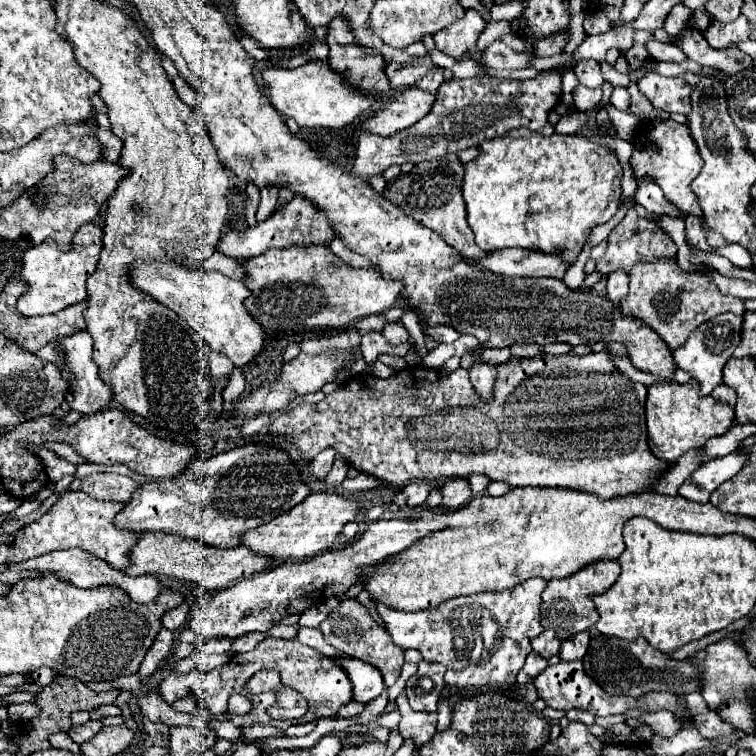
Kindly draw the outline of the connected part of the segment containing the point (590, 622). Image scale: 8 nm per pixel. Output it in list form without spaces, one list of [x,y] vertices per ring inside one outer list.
[[[601,560],[601,562],[589,564],[585,570],[579,570],[569,578],[549,580],[547,588],[543,590],[543,602],[541,602],[543,628],[553,630],[559,640],[567,640],[569,636],[595,626],[595,622],[599,620],[599,614],[595,610],[591,596],[605,592],[609,586],[613,586],[613,582],[617,578],[619,578],[619,562],[617,560]]]

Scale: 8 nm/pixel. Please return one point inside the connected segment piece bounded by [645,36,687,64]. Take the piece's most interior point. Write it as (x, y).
(663, 52)

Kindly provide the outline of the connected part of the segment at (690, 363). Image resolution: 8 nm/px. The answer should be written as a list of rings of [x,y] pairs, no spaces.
[[[723,312],[713,320],[701,324],[699,328],[695,328],[689,334],[687,342],[673,352],[677,368],[691,372],[691,376],[701,384],[701,394],[711,394],[723,382],[723,374],[721,374],[723,366],[727,364],[727,360],[733,356],[733,350],[741,342],[741,328],[743,328],[741,316],[733,312]]]

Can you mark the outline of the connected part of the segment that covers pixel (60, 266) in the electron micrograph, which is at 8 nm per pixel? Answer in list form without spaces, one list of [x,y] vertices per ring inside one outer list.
[[[93,224],[93,236],[87,238],[81,232],[77,232],[67,252],[57,250],[57,246],[53,246],[53,240],[45,240],[43,244],[29,248],[23,254],[23,266],[19,274],[19,278],[27,284],[27,290],[17,300],[19,314],[23,316],[55,314],[67,306],[83,302],[87,296],[85,282],[93,274],[93,268],[97,266],[99,252],[101,252],[101,228],[95,224]]]

